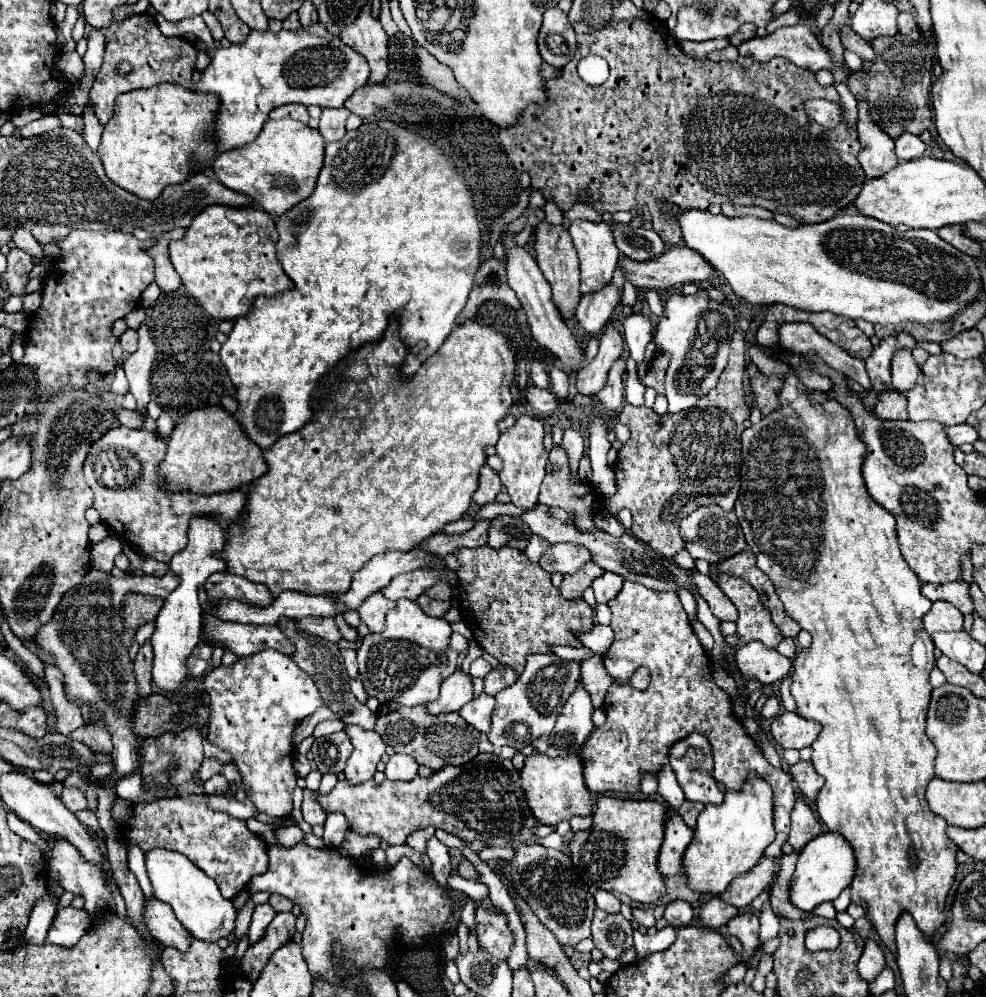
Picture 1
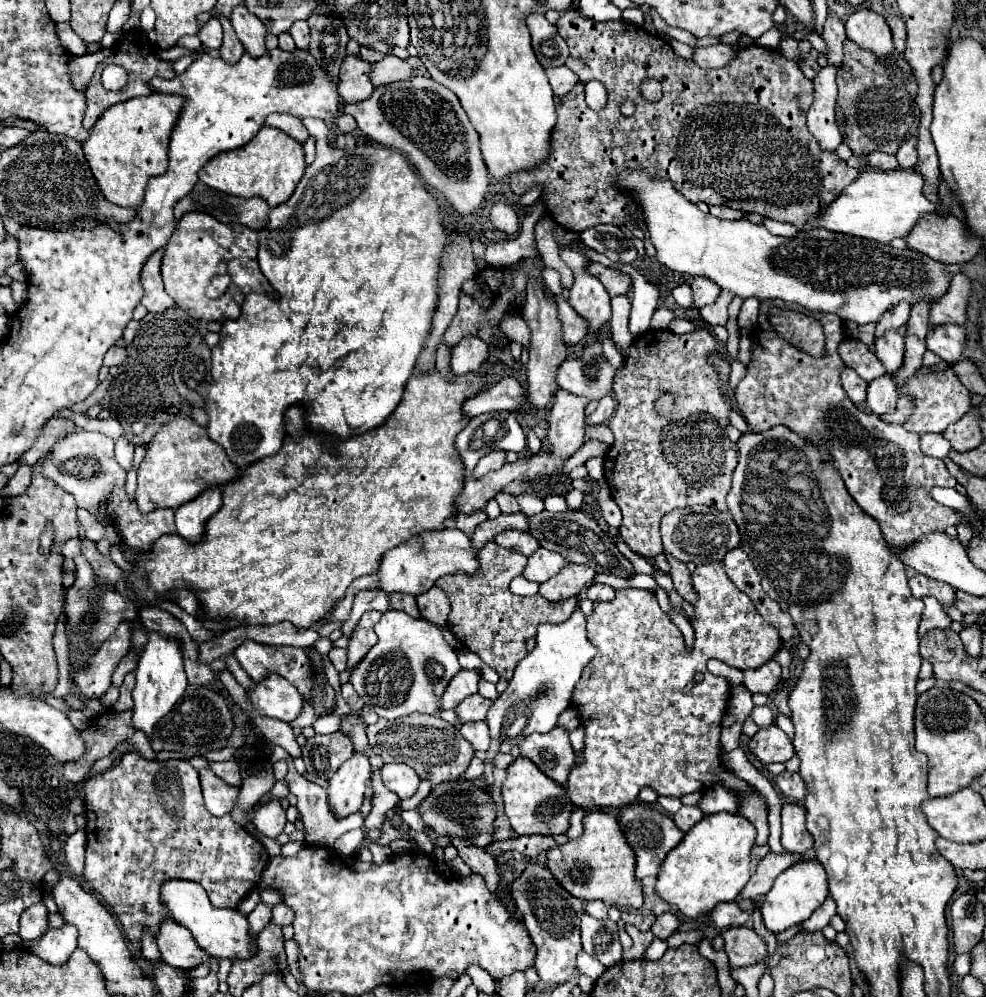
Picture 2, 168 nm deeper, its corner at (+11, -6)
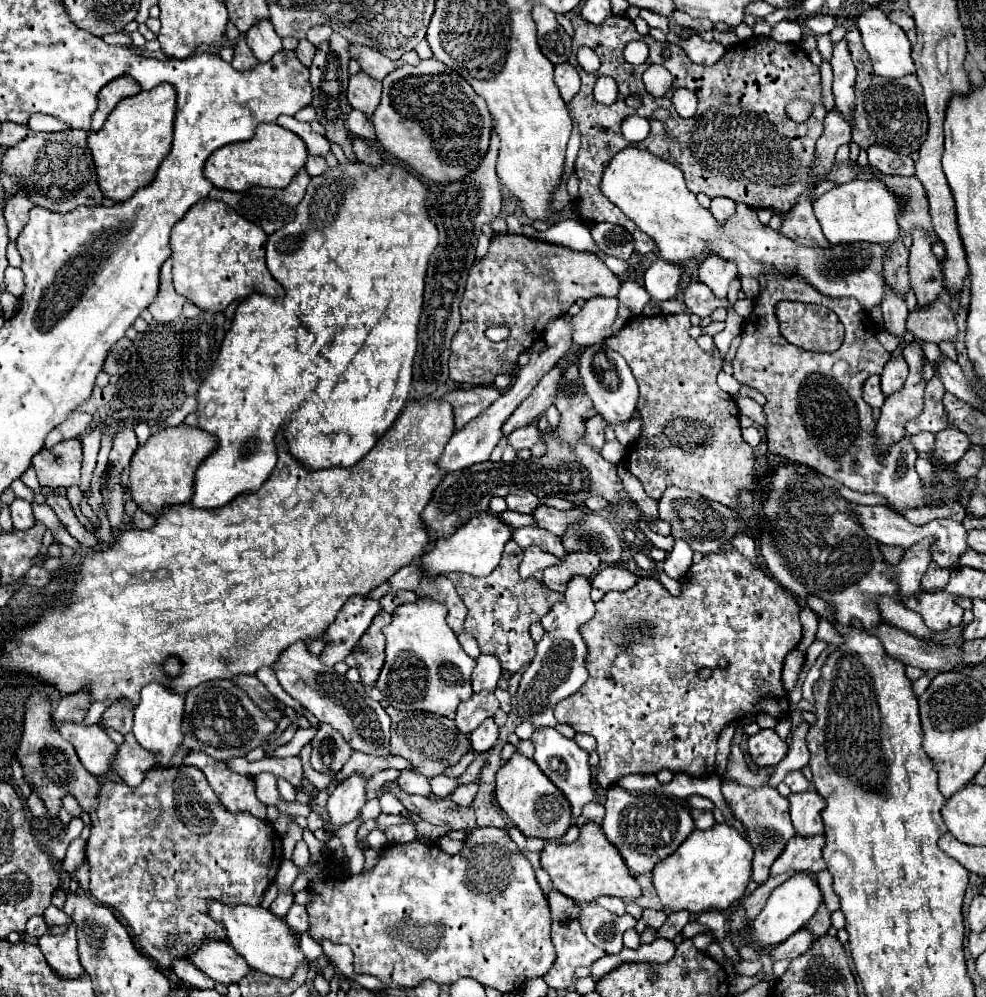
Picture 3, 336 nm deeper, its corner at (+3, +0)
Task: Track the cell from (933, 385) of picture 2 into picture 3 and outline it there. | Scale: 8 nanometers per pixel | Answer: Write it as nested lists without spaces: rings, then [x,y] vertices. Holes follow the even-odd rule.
[[[938,372],[932,376],[932,380],[926,384],[926,394],[924,394],[924,412],[906,422],[906,432],[908,434],[918,434],[918,432],[940,432],[948,426],[948,418],[946,418],[946,412],[944,412],[944,404],[942,404],[942,398],[944,398],[944,384],[940,382],[940,376]]]

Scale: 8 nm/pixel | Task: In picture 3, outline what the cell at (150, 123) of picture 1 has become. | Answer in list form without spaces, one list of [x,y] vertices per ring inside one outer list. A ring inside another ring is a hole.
[[[160,84],[148,92],[120,100],[104,126],[88,136],[88,146],[98,170],[98,184],[106,198],[126,202],[138,188],[144,188],[154,180],[160,162],[170,154],[174,114],[176,88],[172,84]]]

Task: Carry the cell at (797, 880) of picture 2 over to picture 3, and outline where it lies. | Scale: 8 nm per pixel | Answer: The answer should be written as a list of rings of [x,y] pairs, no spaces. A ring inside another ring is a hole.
[[[796,872],[788,882],[780,884],[776,890],[772,890],[766,906],[758,914],[758,918],[752,922],[752,934],[756,946],[772,946],[782,942],[784,938],[792,936],[796,930],[800,930],[818,910],[822,904],[822,890],[816,882],[816,878],[808,872]]]

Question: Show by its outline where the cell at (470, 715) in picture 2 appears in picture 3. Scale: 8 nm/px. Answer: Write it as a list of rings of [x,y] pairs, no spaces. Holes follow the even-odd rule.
[[[478,692],[472,694],[466,702],[462,702],[456,710],[456,726],[464,732],[470,734],[474,728],[478,728],[486,718],[492,718],[496,710],[500,708],[496,696],[492,692]]]

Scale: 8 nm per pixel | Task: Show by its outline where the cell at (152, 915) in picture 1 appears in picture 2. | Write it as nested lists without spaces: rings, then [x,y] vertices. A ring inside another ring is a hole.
[[[172,920],[162,924],[162,928],[156,936],[156,942],[158,942],[162,958],[168,966],[192,970],[204,962],[210,962],[208,952],[196,944],[194,936]]]

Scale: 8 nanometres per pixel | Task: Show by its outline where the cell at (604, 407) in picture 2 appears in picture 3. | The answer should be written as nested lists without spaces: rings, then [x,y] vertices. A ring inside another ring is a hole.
[[[596,414],[586,422],[586,442],[596,450],[604,446],[604,428],[606,428],[606,422],[604,418],[600,418],[600,414]]]

